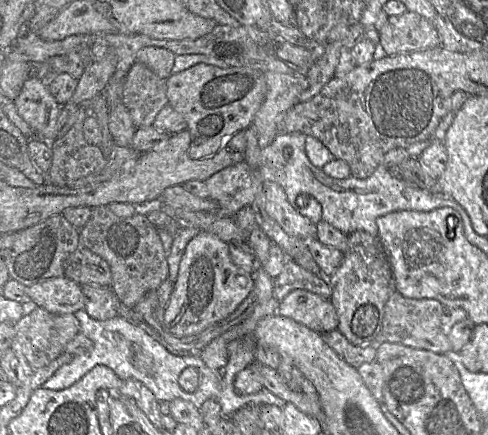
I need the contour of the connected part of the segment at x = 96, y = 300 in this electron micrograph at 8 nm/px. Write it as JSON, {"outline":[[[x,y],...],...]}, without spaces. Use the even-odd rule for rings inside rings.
{"outline":[[[80,285],[84,295],[84,310],[98,321],[118,316],[118,299],[110,287]]]}

